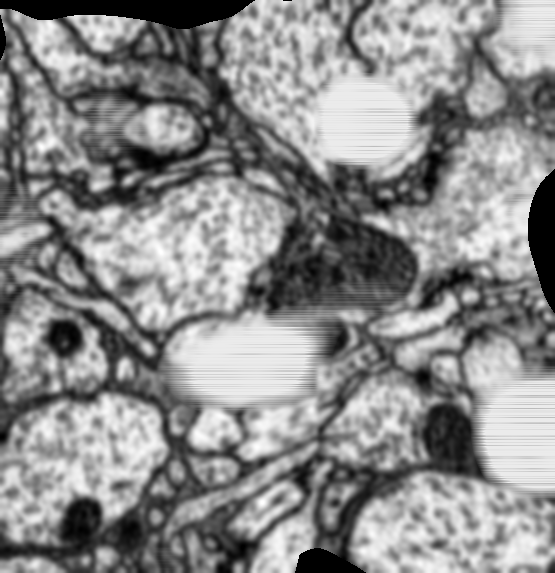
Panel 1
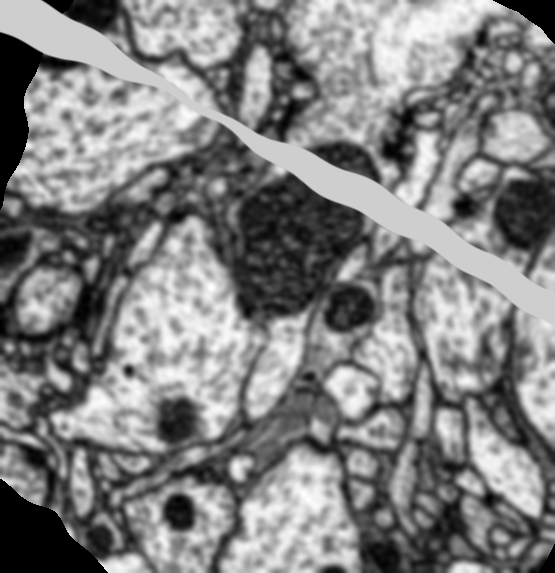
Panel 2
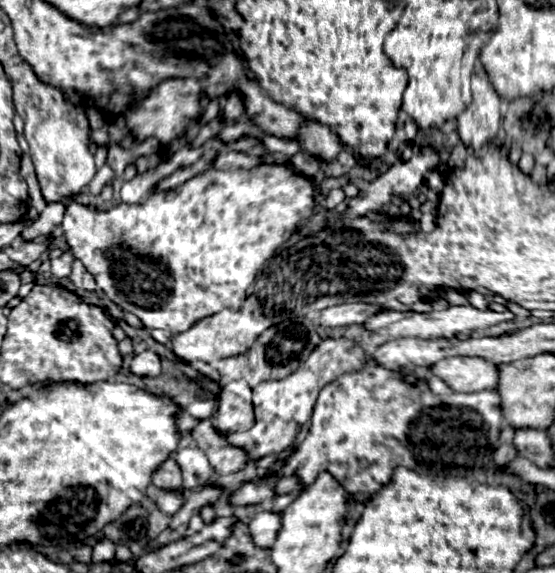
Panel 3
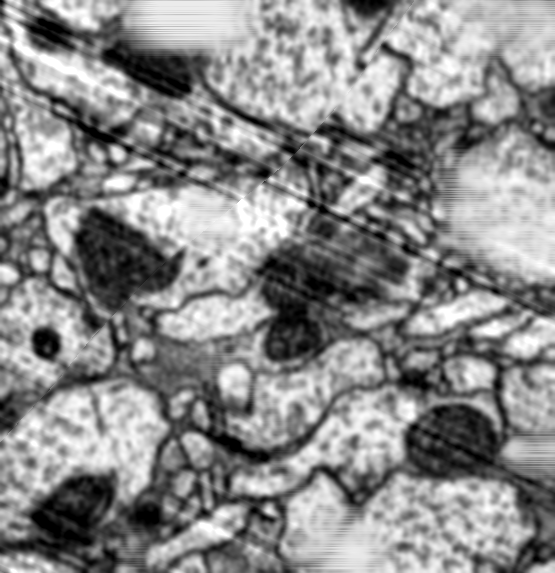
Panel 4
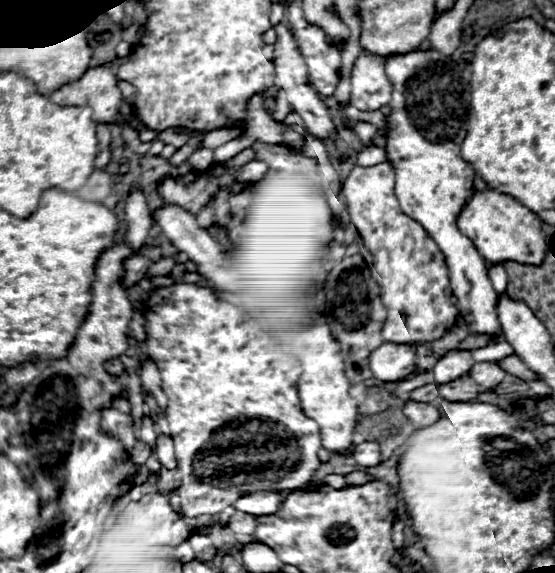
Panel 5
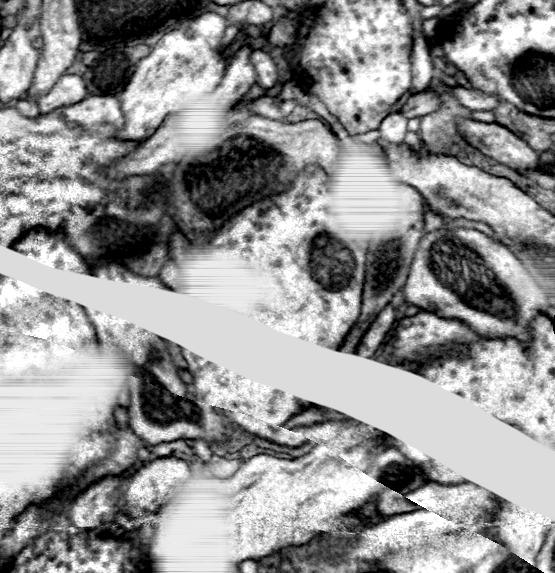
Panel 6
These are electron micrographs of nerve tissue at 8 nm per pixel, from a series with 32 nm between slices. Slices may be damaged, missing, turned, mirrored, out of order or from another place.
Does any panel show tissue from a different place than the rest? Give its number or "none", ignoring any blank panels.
6

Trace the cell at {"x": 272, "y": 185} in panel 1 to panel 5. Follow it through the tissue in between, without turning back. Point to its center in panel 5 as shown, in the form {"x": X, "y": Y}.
{"x": 150, "y": 375}

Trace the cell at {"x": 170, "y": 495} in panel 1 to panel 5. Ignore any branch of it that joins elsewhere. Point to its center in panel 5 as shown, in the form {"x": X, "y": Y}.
{"x": 462, "y": 388}

